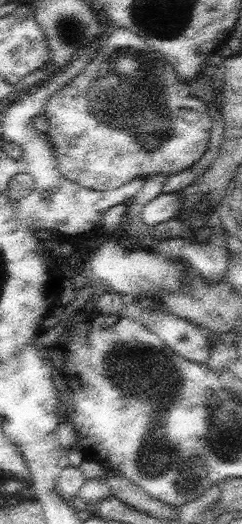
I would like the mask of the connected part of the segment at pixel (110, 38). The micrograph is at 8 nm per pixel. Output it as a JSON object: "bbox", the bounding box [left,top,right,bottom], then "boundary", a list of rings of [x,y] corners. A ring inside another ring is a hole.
{"bbox":[43,28,212,191],"boundary":[[[118,28],[114,33],[104,36],[102,60],[100,60],[100,52],[98,51],[98,54],[76,75],[76,78],[68,81],[50,97],[50,100],[45,104],[43,115],[48,119],[50,124],[46,132],[46,137],[48,137],[48,141],[54,147],[54,155],[58,159],[58,169],[60,169],[62,177],[65,177],[68,181],[79,183],[87,189],[112,191],[130,183],[137,177],[150,178],[150,176],[158,173],[170,177],[178,172],[187,170],[193,165],[197,165],[200,158],[203,158],[207,153],[210,141],[212,118],[210,117],[208,108],[209,105],[192,94],[189,83],[178,78],[173,66],[160,51],[152,48],[140,34],[132,32],[129,28]]]}

